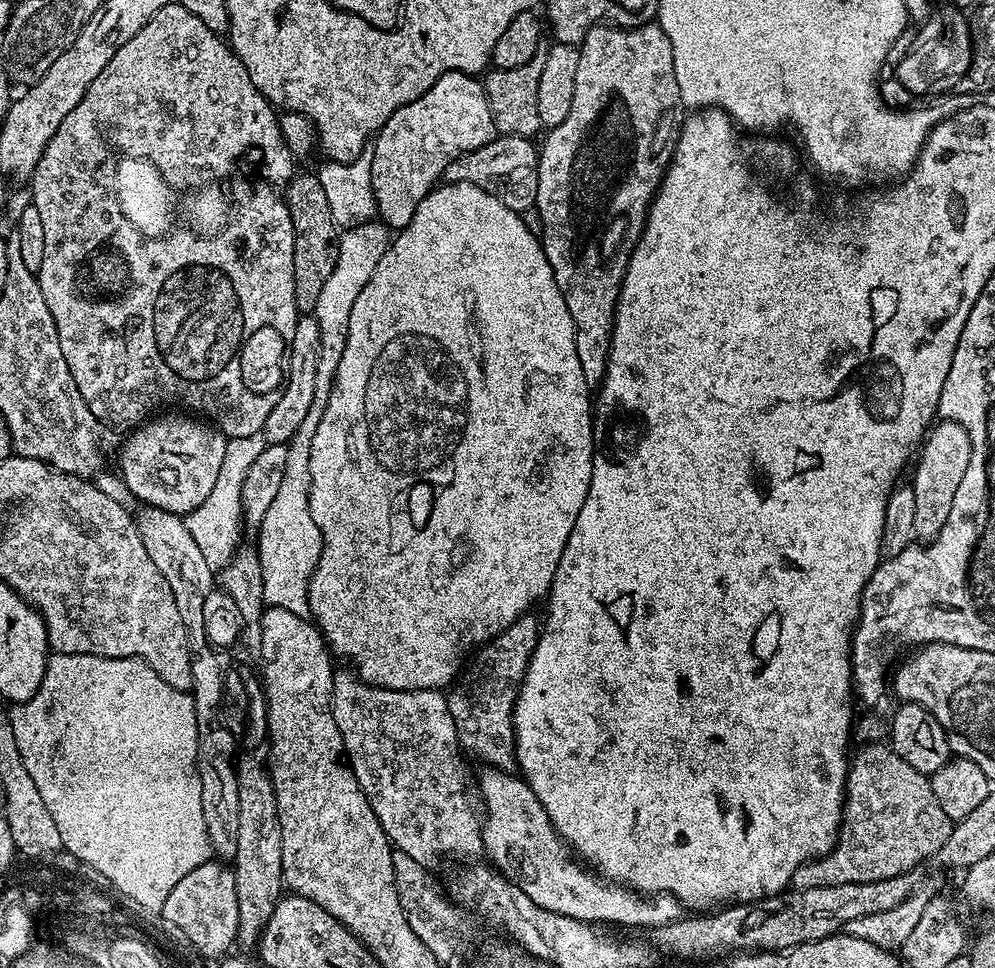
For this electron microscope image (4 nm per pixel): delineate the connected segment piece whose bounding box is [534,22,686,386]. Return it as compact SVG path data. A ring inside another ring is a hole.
M607 23L596 25L578 45L578 78L574 78L574 103L570 106L570 114L562 126L551 129L544 140L544 148L539 149L538 162L538 194L534 207L542 214L544 234L542 243L544 253L554 270L554 282L558 282L558 290L562 290L562 298L566 298L566 306L570 310L570 318L574 318L576 327L576 345L578 346L578 362L582 362L582 374L586 374L586 382L590 386L598 386L604 381L606 366L608 365L608 351L612 345L612 323L616 313L616 299L626 274L628 260L644 229L648 217L648 206L656 197L656 191L664 181L664 171L676 149L680 137L680 125L686 119L686 105L680 101L678 78L674 78L674 54L670 50L670 38L660 29L659 23L644 24L641 28L625 28L623 26L609 26Z

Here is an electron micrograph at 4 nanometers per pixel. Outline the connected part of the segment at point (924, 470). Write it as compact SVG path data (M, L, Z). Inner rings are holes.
M940 418L928 430L918 454L920 462L916 466L916 474L910 480L910 487L914 490L914 530L921 541L935 540L942 526L946 526L954 493L962 483L966 466L970 466L971 449L970 434L966 434L958 422Z

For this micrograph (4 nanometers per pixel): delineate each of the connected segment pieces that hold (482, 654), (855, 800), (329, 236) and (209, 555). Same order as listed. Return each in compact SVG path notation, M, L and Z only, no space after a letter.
M525 614L520 616L510 626L506 626L506 630L499 632L494 639L489 640L488 643L480 645L476 649L474 655L467 661L466 667L461 671L458 679L451 685L450 691L447 693L448 697L448 709L450 710L450 718L454 718L454 726L456 727L456 733L460 739L461 749L465 753L468 752L472 756L477 756L481 761L481 765L490 768L499 768L501 770L512 770L516 768L516 735L514 734L514 722L512 721L512 715L514 714L514 706L516 705L516 694L520 690L520 684L524 681L524 672L528 668L528 660L534 654L534 646L538 642L540 633L542 631L542 624L539 619L535 620L535 615Z
M868 742L860 753L851 757L848 765L848 782L844 790L844 813L840 816L840 837L824 856L817 856L798 870L794 870L791 887L810 890L818 886L838 886L850 882L878 882L916 870L923 860L931 861L950 838L953 821L946 818L938 798L934 798L932 781L910 762L898 758L894 749L884 742Z
M308 172L293 175L282 192L285 206L292 215L292 225L296 241L294 242L294 302L297 313L315 313L318 298L322 295L322 286L330 279L334 262L338 262L338 229L326 206L326 193L322 191L319 175Z
M260 436L229 439L226 454L222 457L222 470L218 470L218 482L214 482L214 490L210 490L202 506L187 513L186 523L190 530L190 538L198 542L202 558L206 558L206 562L214 570L226 567L231 562L236 549L241 547L240 532L245 531L242 514L242 482L245 481L250 466L258 458L261 447Z

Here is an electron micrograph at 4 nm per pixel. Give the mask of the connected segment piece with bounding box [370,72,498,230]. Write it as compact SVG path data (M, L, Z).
M466 72L442 74L422 98L414 98L414 102L394 110L374 137L370 151L376 216L389 229L405 228L414 218L418 202L437 187L446 166L459 156L486 146L497 135L483 83Z

